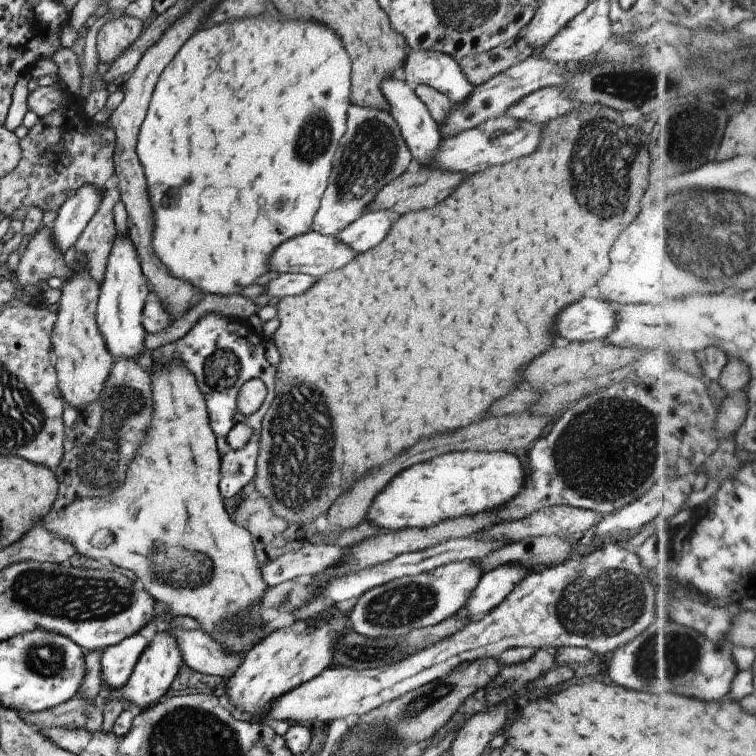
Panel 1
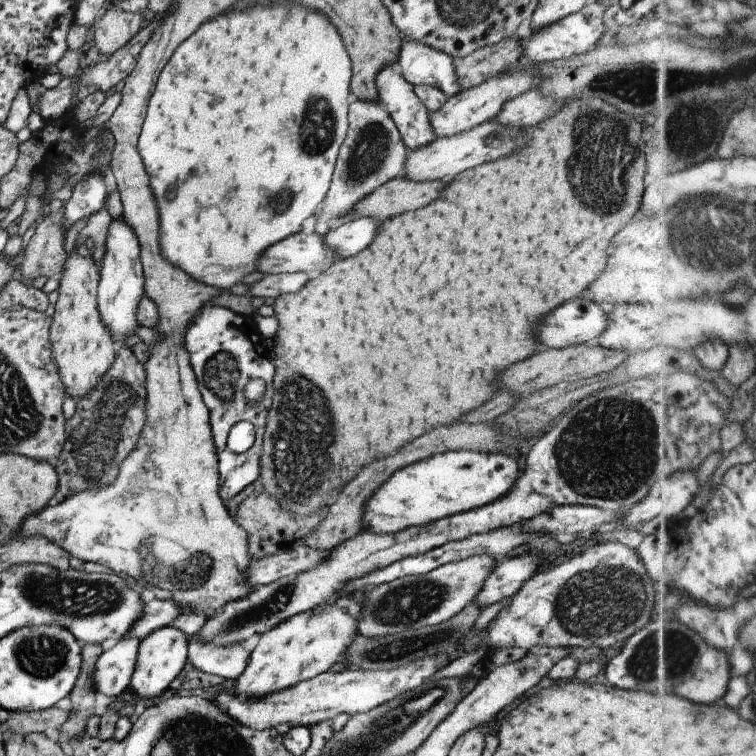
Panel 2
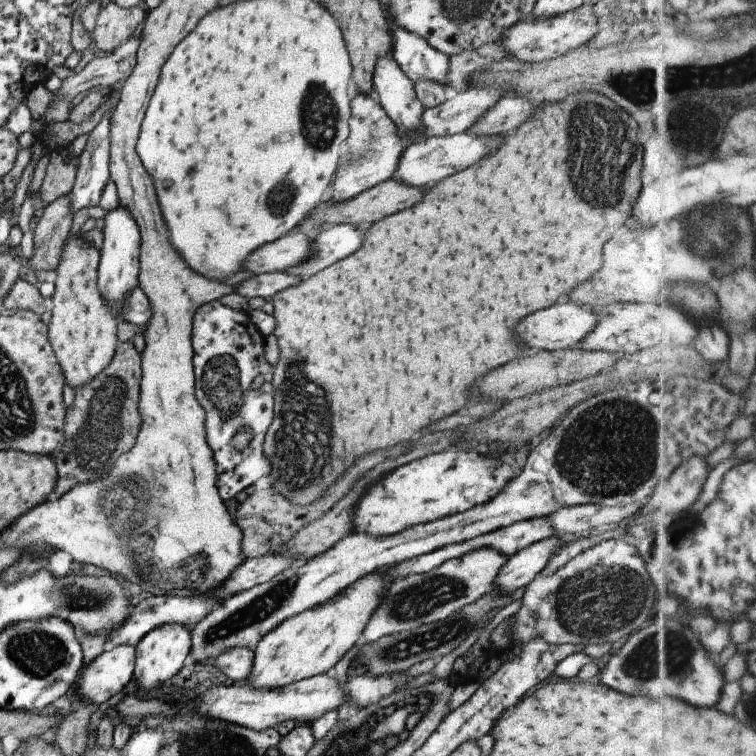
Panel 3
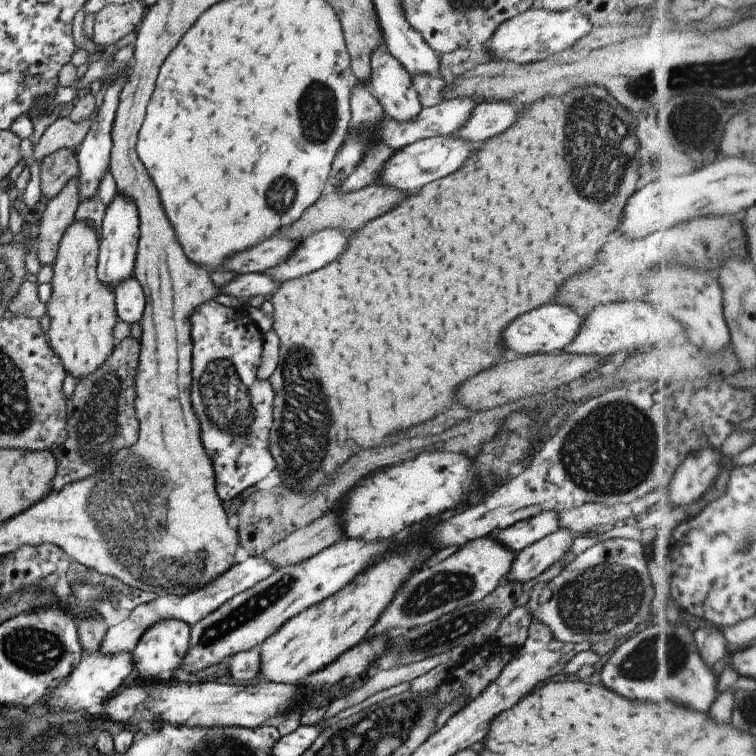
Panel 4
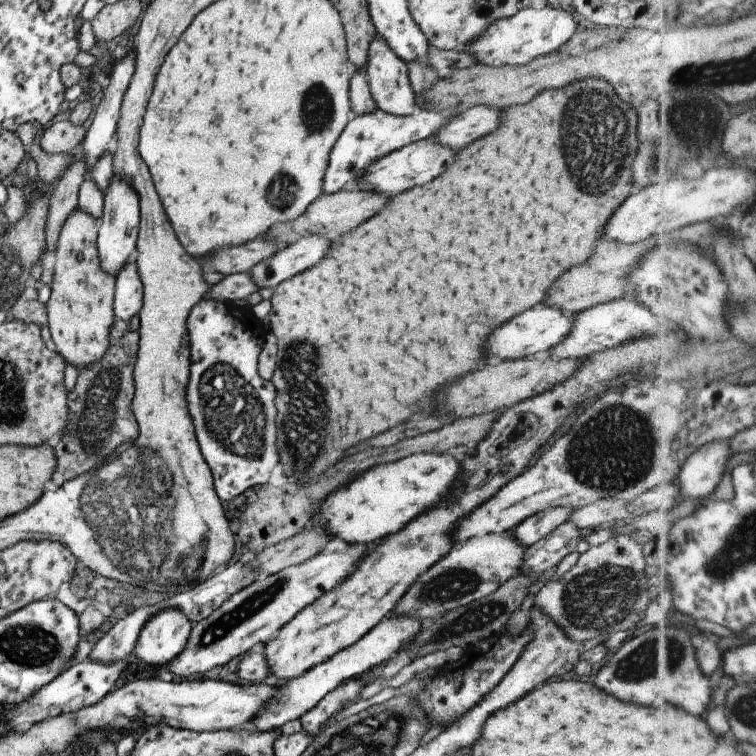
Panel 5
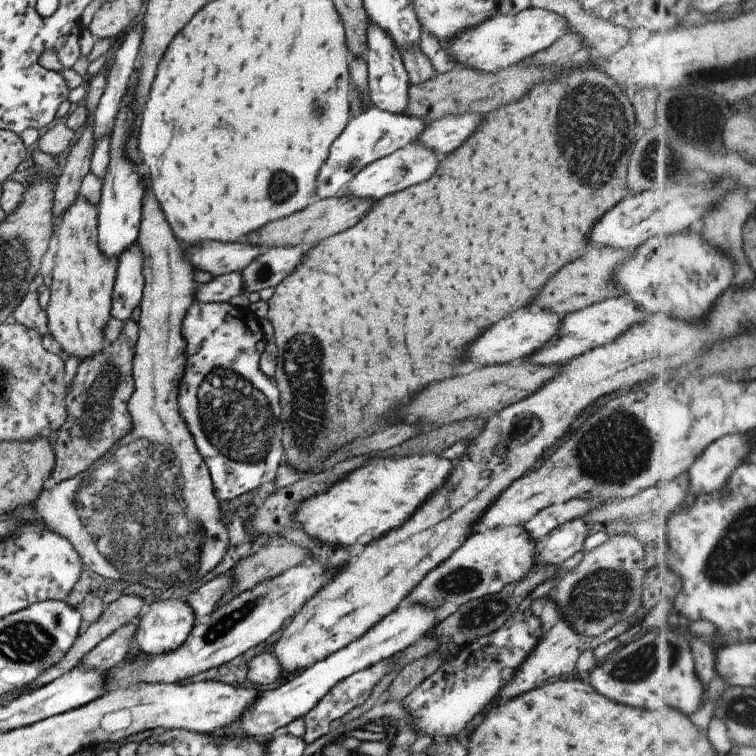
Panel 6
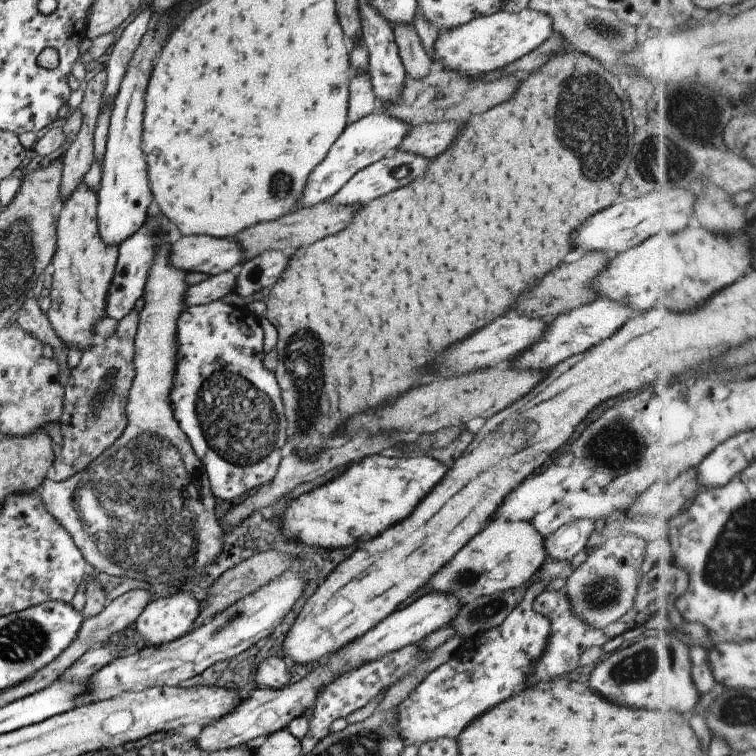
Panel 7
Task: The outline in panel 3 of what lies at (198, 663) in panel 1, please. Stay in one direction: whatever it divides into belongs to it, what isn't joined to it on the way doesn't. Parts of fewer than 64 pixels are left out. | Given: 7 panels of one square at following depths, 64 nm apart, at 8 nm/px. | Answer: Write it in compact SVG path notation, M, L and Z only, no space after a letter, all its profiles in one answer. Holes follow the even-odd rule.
M232 648L232 650L222 652L214 662L218 670L222 670L232 683L241 684L248 680L248 674L252 670L255 652L249 648Z

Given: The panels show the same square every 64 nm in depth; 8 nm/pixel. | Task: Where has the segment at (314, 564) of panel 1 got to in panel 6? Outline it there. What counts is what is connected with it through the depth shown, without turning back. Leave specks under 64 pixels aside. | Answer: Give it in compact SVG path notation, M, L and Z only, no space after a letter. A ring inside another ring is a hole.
M232 570L216 576L213 580L200 585L190 596L182 598L185 604L193 609L196 622L202 622L217 608L219 601L228 593L233 586ZM139 618L136 619L135 622L122 626L111 636L108 636L105 640L102 640L89 654L84 656L84 659L81 661L80 665L86 669L108 671L109 669L116 667L118 664L124 663L126 661L128 648L130 648L130 643L133 641L133 637L135 636L137 630L136 624L138 620Z

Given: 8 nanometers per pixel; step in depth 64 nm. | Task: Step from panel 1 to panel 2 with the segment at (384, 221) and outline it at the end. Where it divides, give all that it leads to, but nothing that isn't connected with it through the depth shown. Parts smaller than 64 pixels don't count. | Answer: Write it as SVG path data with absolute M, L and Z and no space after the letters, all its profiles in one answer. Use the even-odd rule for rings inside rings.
M359 218L342 222L328 234L324 234L324 244L330 246L338 258L348 258L362 252L380 232L381 222L376 218Z

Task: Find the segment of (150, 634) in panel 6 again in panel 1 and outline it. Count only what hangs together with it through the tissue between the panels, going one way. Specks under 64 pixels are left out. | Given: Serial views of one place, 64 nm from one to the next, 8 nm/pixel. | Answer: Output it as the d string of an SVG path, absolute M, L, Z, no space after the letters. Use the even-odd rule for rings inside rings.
M168 630L158 632L153 640L148 642L146 650L141 653L126 686L120 691L120 695L124 696L128 702L147 709L164 699L182 664L184 664L184 658L176 644L176 638Z

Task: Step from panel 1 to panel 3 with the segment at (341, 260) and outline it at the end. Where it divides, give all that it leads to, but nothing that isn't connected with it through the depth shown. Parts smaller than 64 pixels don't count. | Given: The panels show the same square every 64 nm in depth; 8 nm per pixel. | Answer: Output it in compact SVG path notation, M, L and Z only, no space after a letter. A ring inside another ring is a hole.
M294 230L264 246L257 248L246 262L242 264L242 271L250 271L254 275L262 273L284 273L288 268L296 268L302 264L302 260L308 260L312 252L312 239Z

